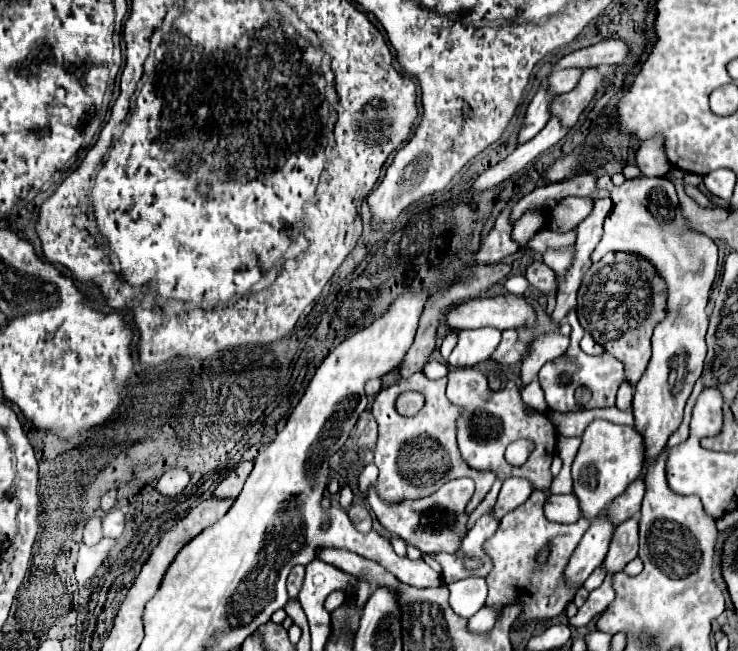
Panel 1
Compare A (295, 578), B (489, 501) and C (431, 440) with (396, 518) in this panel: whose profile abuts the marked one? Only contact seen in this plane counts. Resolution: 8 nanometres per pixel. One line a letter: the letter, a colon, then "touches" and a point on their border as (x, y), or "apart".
A: apart
B: touches (466, 523)
C: touches (407, 499)

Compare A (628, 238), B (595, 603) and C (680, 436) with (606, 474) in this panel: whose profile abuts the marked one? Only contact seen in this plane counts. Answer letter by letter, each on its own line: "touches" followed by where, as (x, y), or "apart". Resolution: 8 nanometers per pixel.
A: touches (642, 445)
B: apart
C: apart

